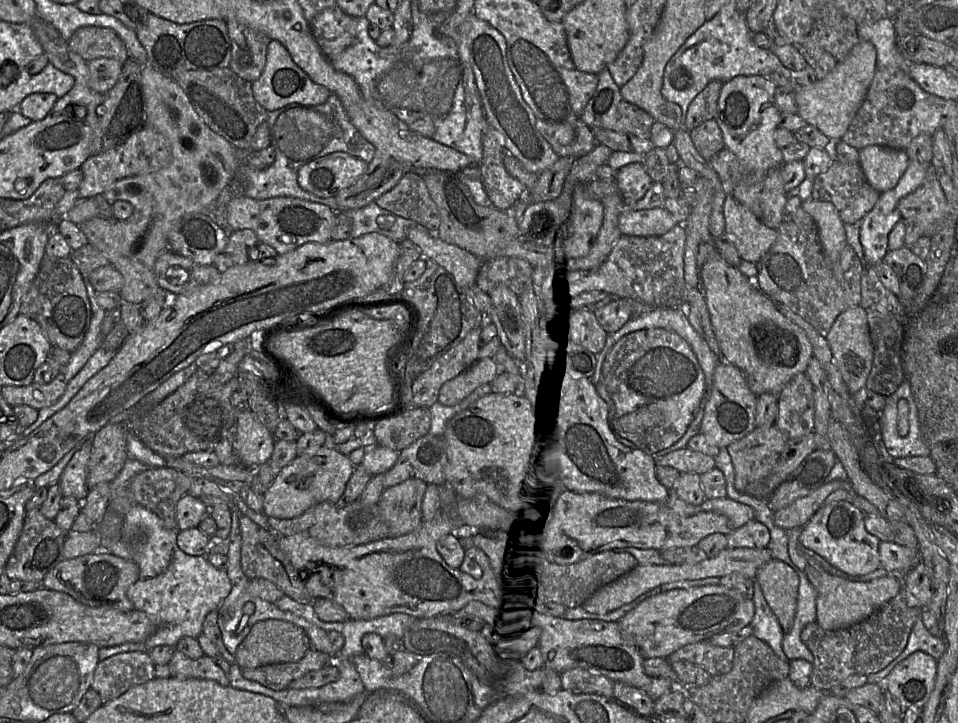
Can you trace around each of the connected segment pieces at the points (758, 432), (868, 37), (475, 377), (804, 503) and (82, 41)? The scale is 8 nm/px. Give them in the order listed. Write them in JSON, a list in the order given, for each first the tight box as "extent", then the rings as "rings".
[{"extent":[727,425,788,494],"rings":[[[775,425],[756,427],[750,434],[731,443],[727,452],[734,469],[735,488],[749,494],[771,472],[788,437]]]},{"extent":[856,18,911,74],"rings":[[[884,18],[874,23],[856,23],[860,40],[875,46],[877,67],[897,67],[908,74],[911,65],[896,46],[896,33],[891,18]]]},{"extent":[438,358,500,406],"rings":[[[494,358],[478,359],[469,369],[447,381],[440,389],[438,402],[454,406],[469,396],[475,389],[490,384],[500,368]]]},{"extent":[774,480,852,530],"rings":[[[837,480],[824,483],[811,494],[795,500],[785,508],[774,511],[775,525],[785,530],[804,527],[813,514],[823,505],[826,497],[838,489],[852,491],[848,481]]]},{"extent":[67,27,129,64],"rings":[[[81,27],[72,34],[67,42],[69,48],[86,61],[114,58],[124,64],[129,59],[129,53],[123,40],[111,28]]]}]

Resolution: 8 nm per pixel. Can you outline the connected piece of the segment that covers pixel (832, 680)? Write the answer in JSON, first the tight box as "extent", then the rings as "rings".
{"extent":[801,588,922,691],"rings":[[[905,588],[890,601],[882,605],[871,615],[849,627],[827,631],[822,629],[817,622],[807,624],[801,632],[802,642],[813,654],[813,665],[810,685],[821,691],[829,691],[838,683],[852,675],[866,675],[877,673],[892,663],[907,646],[911,630],[915,622],[921,618],[922,609],[915,603],[912,596]]]}

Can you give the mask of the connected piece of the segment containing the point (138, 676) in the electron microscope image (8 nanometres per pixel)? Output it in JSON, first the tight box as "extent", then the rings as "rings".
{"extent":[90,652,155,704],"rings":[[[123,652],[99,661],[90,688],[95,690],[103,704],[108,703],[133,686],[140,685],[155,678],[155,665],[148,652]]]}

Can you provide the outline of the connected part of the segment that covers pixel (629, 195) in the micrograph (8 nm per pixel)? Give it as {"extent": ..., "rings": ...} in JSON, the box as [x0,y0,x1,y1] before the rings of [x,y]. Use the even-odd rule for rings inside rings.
{"extent":[616,163,654,209],"rings":[[[631,163],[617,170],[616,185],[625,203],[631,209],[642,199],[654,181],[646,172],[643,163]]]}

